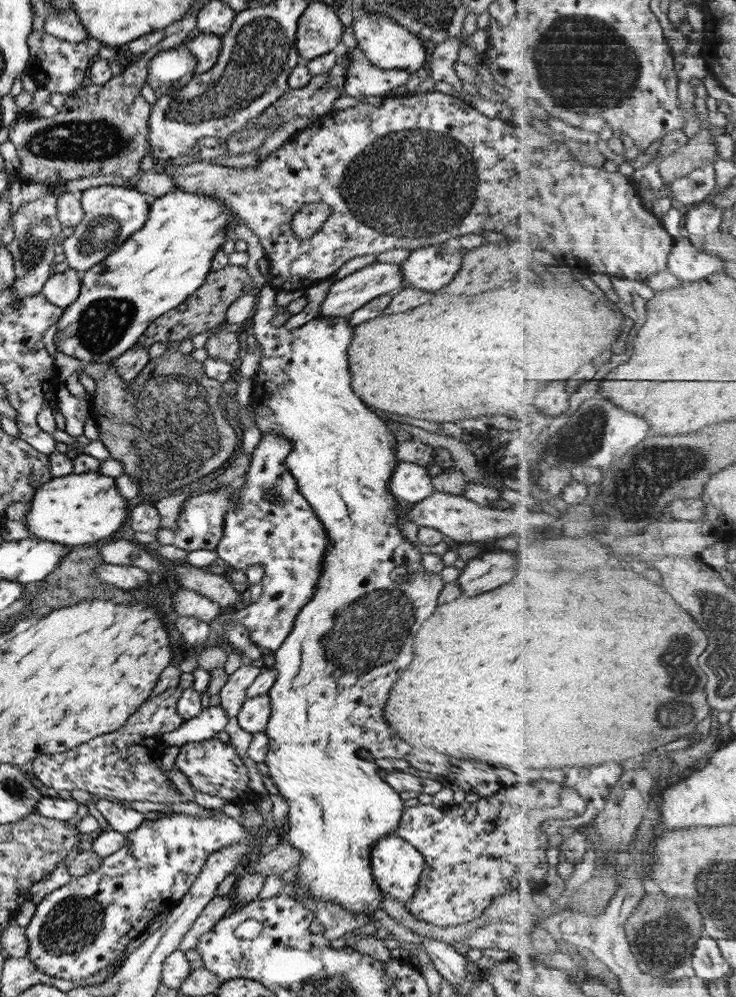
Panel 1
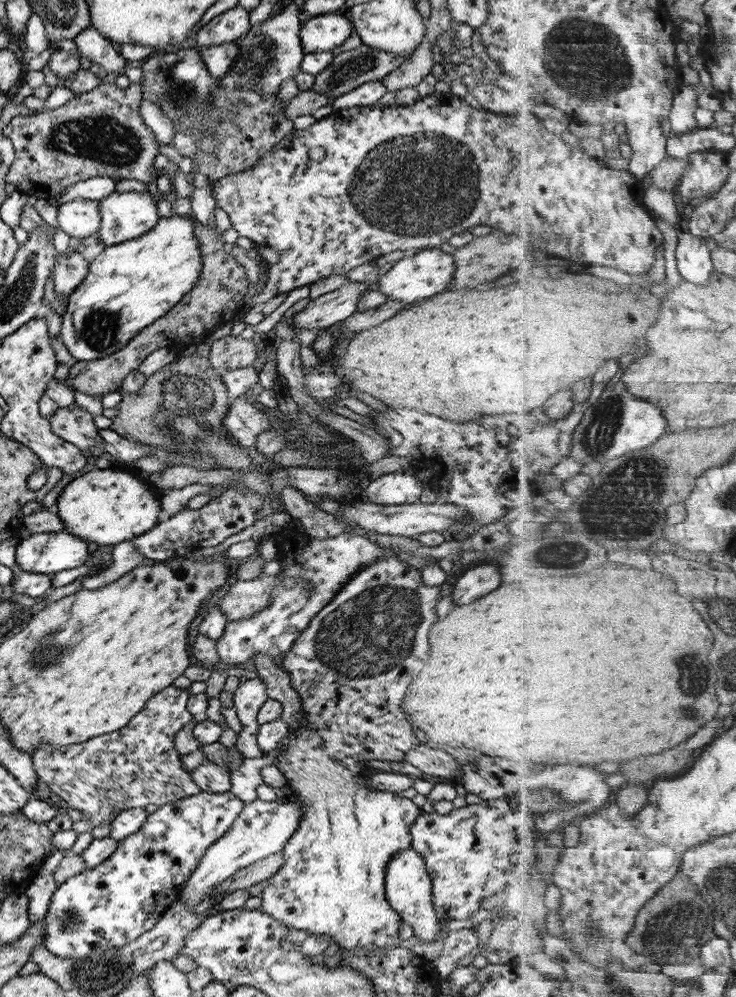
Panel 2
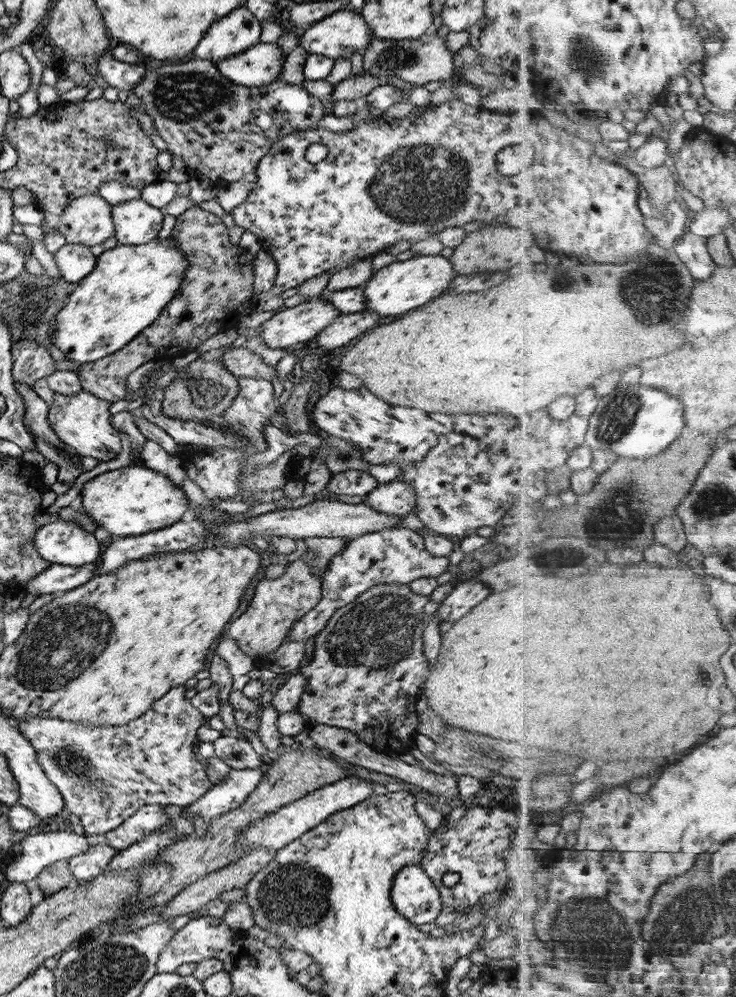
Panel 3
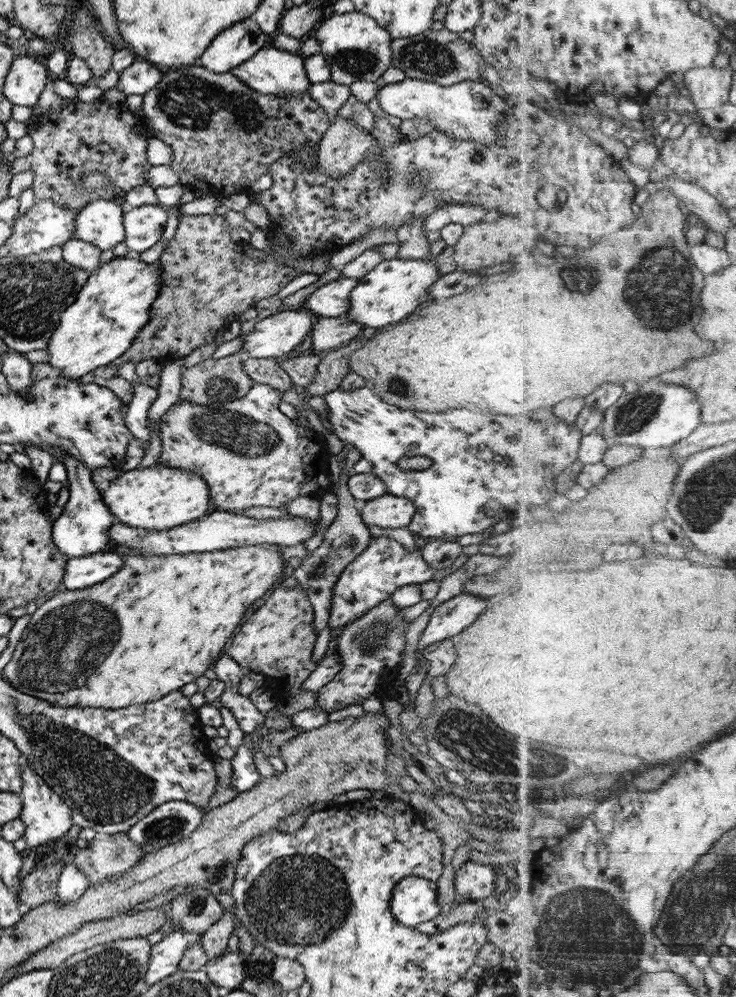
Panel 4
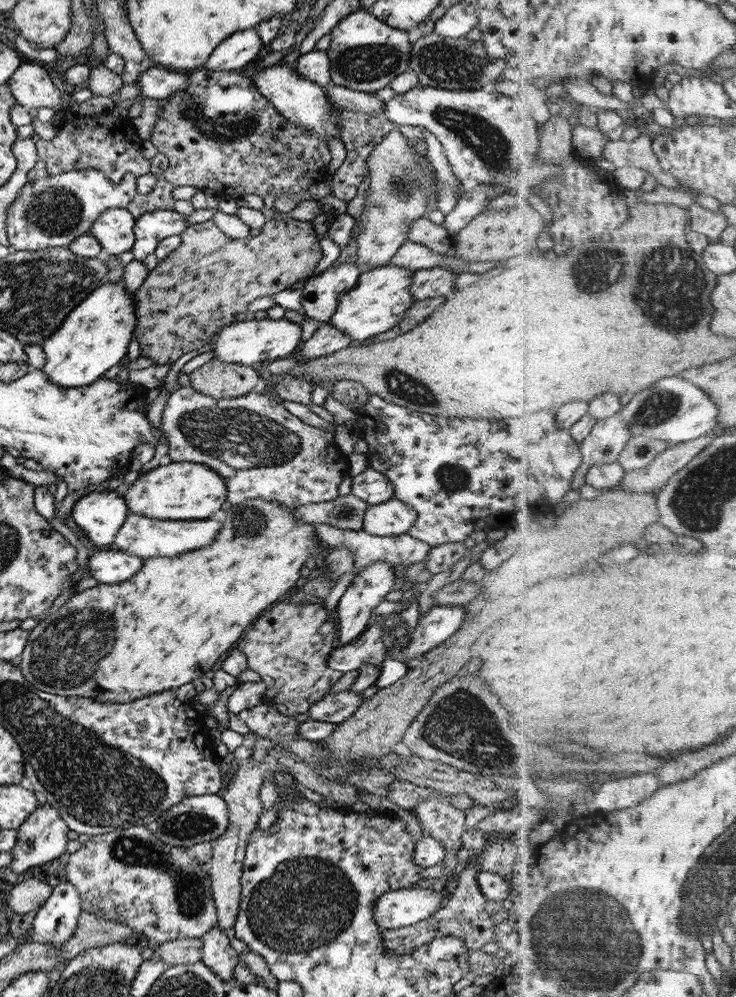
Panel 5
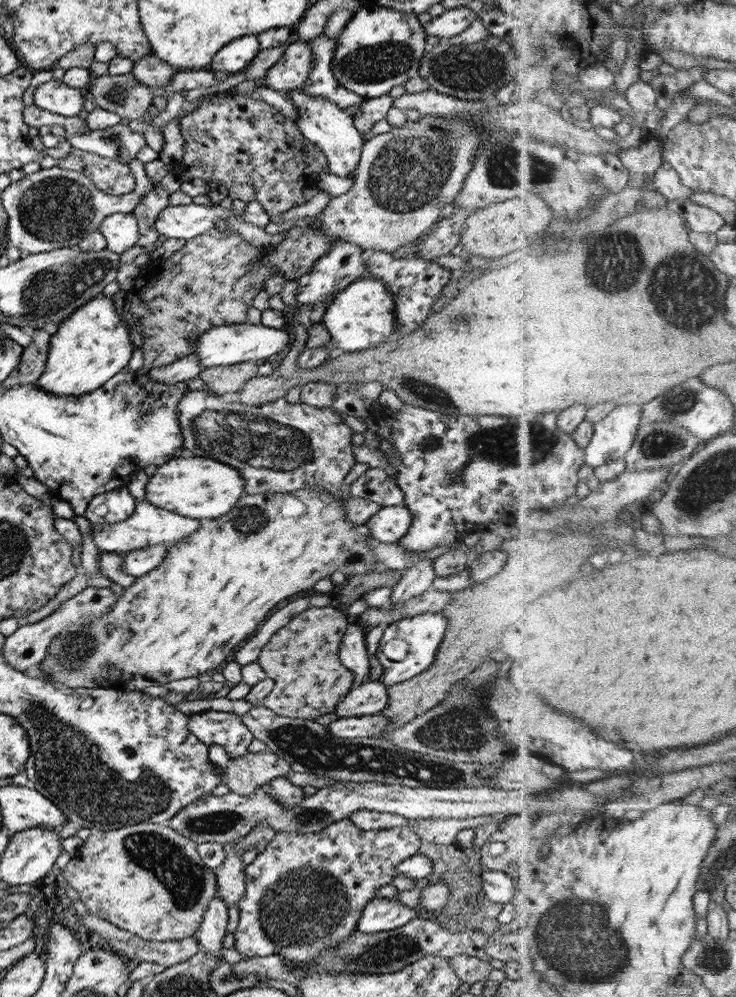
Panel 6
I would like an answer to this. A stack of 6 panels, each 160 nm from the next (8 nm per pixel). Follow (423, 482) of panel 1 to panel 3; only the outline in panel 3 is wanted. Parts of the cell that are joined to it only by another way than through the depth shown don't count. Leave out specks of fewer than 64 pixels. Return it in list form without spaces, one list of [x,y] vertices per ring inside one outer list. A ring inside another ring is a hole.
[[[401,480],[377,485],[364,497],[364,503],[384,515],[405,516],[416,504],[414,488]]]

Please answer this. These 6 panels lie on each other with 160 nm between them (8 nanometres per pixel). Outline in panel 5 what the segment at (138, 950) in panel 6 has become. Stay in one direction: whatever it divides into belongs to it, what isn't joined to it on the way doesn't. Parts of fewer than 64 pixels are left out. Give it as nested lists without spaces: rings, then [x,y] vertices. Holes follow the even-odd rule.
[[[182,938],[154,945],[165,966],[191,964],[200,960],[202,942],[200,938]]]

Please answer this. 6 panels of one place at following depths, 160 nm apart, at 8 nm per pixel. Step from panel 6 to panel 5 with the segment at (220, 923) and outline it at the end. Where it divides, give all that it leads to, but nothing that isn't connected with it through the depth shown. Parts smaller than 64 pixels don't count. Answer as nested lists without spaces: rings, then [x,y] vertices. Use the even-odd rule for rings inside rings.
[[[216,924],[211,930],[208,930],[203,936],[200,936],[202,942],[201,963],[211,970],[211,973],[217,975],[220,979],[231,979],[233,969],[238,963],[238,954],[231,949],[228,938]]]

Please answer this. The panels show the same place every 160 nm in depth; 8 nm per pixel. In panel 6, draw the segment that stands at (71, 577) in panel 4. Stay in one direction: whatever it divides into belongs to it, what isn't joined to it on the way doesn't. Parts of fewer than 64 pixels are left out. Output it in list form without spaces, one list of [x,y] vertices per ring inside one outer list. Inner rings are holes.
[[[156,544],[126,552],[120,560],[120,571],[134,577],[146,575],[162,561],[169,546],[171,544]]]

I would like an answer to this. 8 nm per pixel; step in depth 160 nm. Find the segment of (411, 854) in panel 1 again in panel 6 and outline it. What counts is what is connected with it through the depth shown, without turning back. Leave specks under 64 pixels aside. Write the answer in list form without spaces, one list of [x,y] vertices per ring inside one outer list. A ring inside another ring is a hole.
[[[373,897],[361,909],[355,930],[373,934],[393,930],[420,916],[417,907],[405,906],[399,899]]]

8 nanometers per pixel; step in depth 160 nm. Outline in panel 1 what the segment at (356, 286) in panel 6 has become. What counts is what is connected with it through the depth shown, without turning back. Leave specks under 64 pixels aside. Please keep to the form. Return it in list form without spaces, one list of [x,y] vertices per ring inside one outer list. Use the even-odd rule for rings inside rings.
[[[445,243],[410,251],[407,259],[399,264],[402,286],[437,292],[453,280],[461,258],[461,250],[447,247]]]

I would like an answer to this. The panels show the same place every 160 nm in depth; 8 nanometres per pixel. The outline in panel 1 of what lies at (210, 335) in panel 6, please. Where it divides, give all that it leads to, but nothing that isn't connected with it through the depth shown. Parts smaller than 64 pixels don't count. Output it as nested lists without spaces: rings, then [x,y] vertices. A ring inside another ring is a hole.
[[[374,261],[369,266],[363,266],[361,270],[357,270],[338,281],[333,279],[333,284],[329,287],[325,299],[319,307],[317,317],[347,317],[371,299],[387,293],[392,294],[401,288],[403,286],[399,265]]]

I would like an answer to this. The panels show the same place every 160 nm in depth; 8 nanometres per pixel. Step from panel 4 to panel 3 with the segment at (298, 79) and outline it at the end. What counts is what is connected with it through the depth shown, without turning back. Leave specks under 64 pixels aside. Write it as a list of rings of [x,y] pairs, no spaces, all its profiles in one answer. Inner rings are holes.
[[[257,41],[246,51],[213,62],[219,74],[231,82],[245,85],[266,85],[280,80],[285,54],[275,43]]]

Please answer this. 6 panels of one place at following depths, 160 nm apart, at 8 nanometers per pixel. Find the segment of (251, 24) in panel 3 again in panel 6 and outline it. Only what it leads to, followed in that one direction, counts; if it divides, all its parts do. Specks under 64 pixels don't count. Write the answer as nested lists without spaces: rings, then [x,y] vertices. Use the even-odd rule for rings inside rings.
[[[256,35],[240,36],[223,45],[211,59],[209,66],[221,72],[235,73],[244,68],[258,54],[260,46]]]

